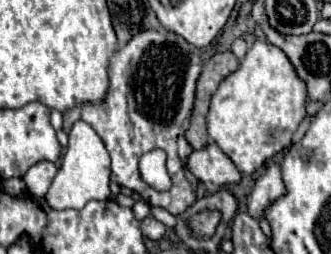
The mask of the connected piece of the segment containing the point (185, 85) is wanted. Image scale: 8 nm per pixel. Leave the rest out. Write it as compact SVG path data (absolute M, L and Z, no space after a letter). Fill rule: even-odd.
M141 30L139 34L135 34L135 38L131 38L131 42L127 42L127 46L119 48L113 54L111 66L109 66L111 84L109 84L105 102L103 104L83 104L83 106L75 106L73 110L65 112L63 128L65 128L65 132L69 132L73 122L85 120L99 134L99 138L103 140L109 156L111 156L111 180L113 182L137 192L149 206L165 208L175 216L183 214L195 202L194 188L198 184L198 179L187 168L187 158L193 152L193 148L187 142L185 132L187 132L189 118L193 112L195 84L199 80L203 66L205 66L205 62L201 60L201 56L179 34L175 34L171 30ZM155 148L161 148L167 154L167 172L173 182L167 192L153 190L149 184L143 182L143 178L139 174L139 158L145 152L151 152Z

